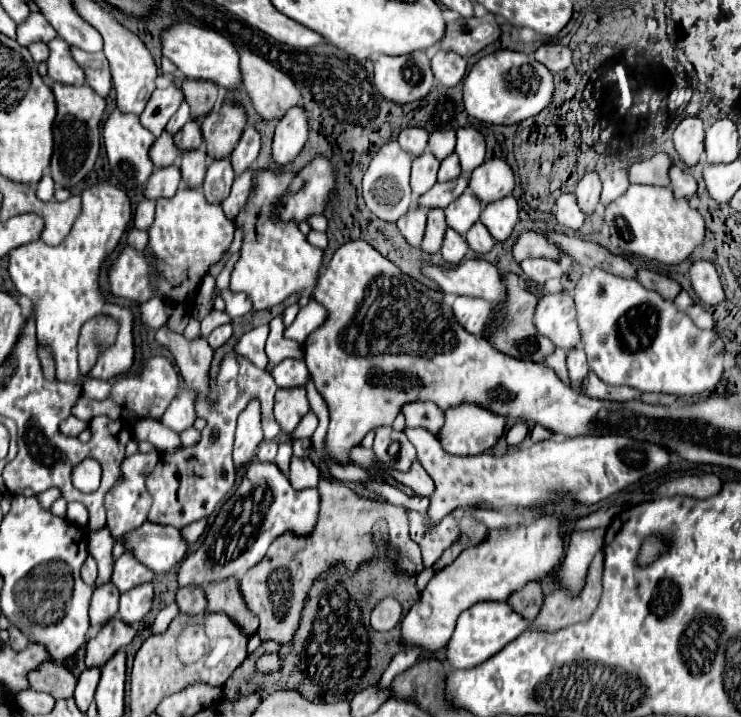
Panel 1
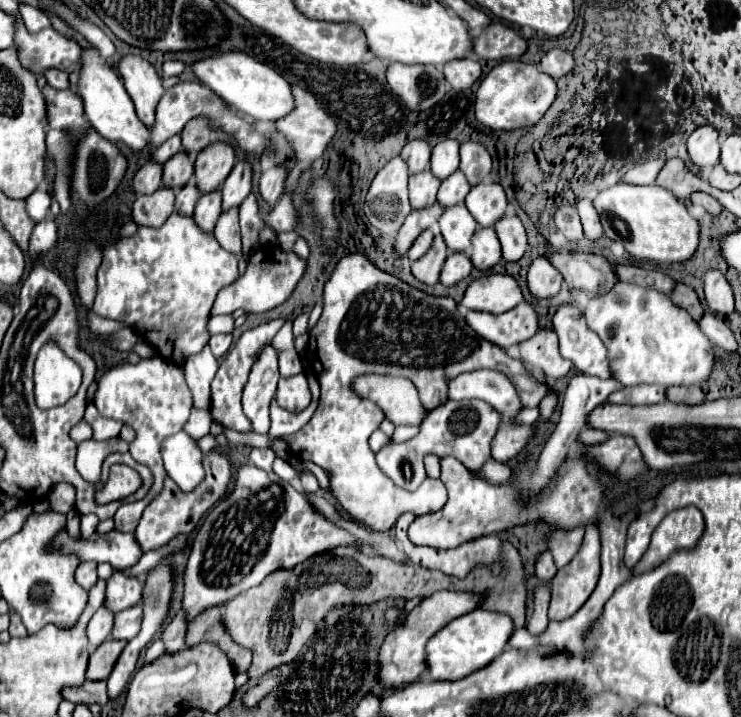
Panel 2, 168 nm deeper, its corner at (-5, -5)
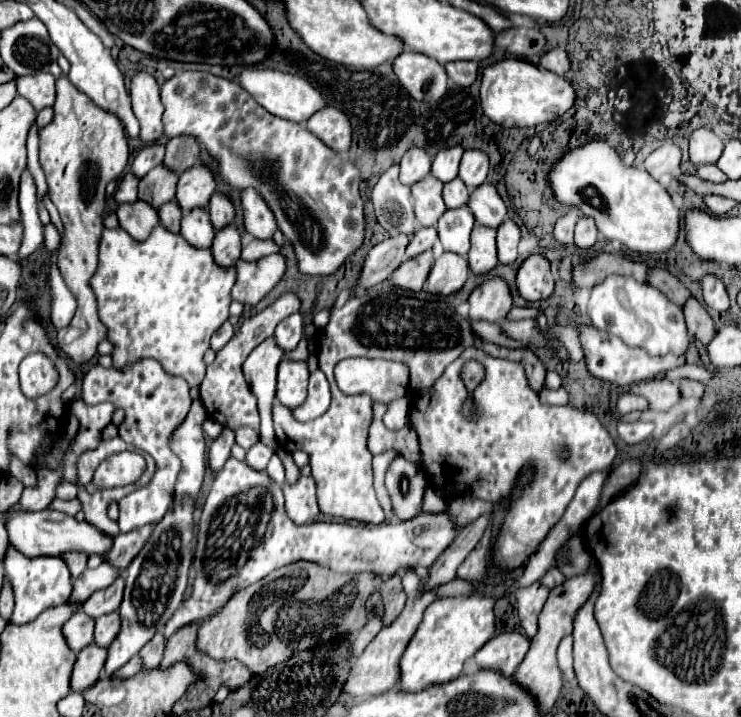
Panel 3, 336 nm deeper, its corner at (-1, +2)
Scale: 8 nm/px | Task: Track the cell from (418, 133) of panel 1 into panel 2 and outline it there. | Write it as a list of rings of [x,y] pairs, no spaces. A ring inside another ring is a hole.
[[[413,140],[407,142],[401,150],[401,158],[409,166],[409,174],[417,174],[429,168],[429,158],[431,158],[431,146],[425,140]]]

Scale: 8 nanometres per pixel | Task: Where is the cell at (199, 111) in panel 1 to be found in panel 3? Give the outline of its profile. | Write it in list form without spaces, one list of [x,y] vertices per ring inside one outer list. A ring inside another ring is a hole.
[[[173,137],[165,143],[165,149],[167,153],[165,153],[163,165],[177,175],[181,175],[183,171],[199,163],[201,147],[193,137]]]

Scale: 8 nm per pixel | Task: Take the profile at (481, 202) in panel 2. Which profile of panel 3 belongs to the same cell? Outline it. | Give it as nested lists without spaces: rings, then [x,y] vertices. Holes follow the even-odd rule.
[[[483,183],[471,193],[469,209],[479,225],[493,227],[493,229],[497,229],[505,221],[505,215],[507,215],[507,207],[503,199],[499,197],[497,189],[489,183]]]

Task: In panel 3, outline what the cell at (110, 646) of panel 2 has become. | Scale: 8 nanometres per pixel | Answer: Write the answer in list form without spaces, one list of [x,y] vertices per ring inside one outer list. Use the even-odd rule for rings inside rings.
[[[93,643],[89,647],[85,647],[77,655],[77,663],[73,665],[71,691],[83,693],[85,689],[93,687],[93,683],[97,683],[97,679],[101,677],[101,669],[103,669],[105,659],[107,659],[107,649],[101,649]]]

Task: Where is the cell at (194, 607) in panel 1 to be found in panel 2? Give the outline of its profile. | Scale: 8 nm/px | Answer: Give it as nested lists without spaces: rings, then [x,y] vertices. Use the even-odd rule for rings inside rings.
[[[179,610],[175,614],[175,618],[167,624],[167,628],[163,630],[163,640],[165,640],[165,652],[173,654],[185,648],[185,630],[187,630],[189,620],[185,618],[185,610]]]

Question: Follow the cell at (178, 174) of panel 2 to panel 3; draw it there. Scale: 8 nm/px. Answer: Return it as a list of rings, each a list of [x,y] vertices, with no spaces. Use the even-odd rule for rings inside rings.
[[[159,165],[153,171],[147,173],[147,177],[143,177],[139,181],[139,201],[149,203],[151,207],[159,209],[163,203],[171,203],[175,201],[175,187],[177,187],[177,173],[169,171],[167,167]]]

